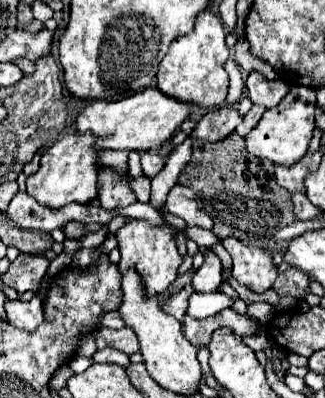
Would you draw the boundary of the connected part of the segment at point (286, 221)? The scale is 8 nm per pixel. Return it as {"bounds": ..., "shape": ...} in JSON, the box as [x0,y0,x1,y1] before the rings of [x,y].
{"bounds":[178,133,296,243],"shape":[[[232,133],[218,143],[194,139],[192,161],[180,173],[178,183],[188,185],[198,195],[214,221],[212,231],[220,239],[236,237],[242,239],[242,243],[258,243],[296,221],[290,193],[278,187],[274,179],[274,163],[250,155],[238,133]]]}

